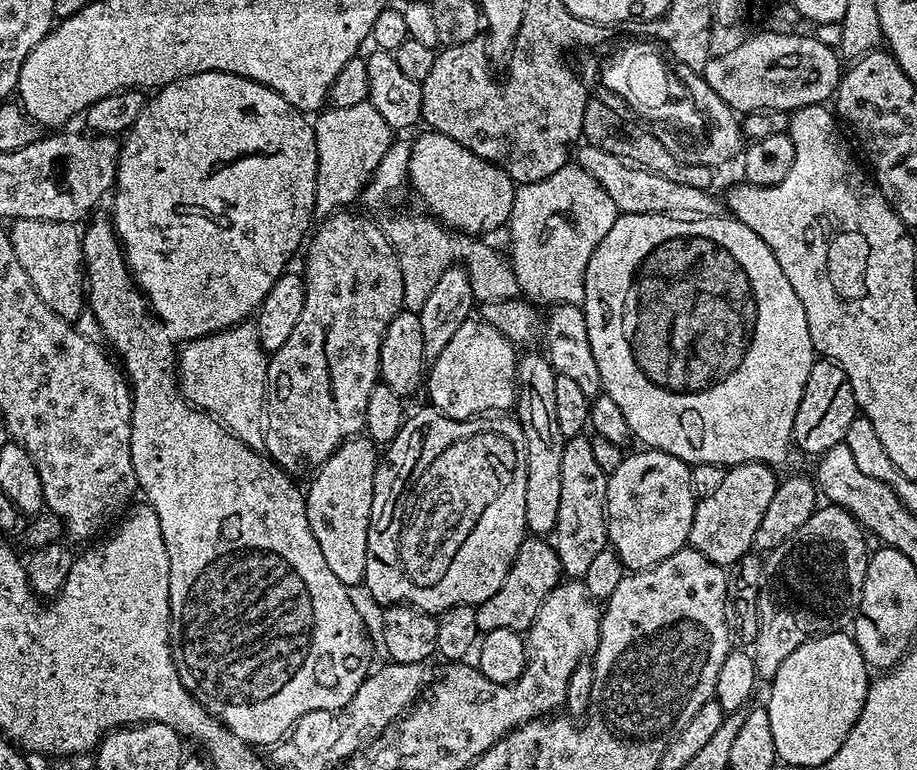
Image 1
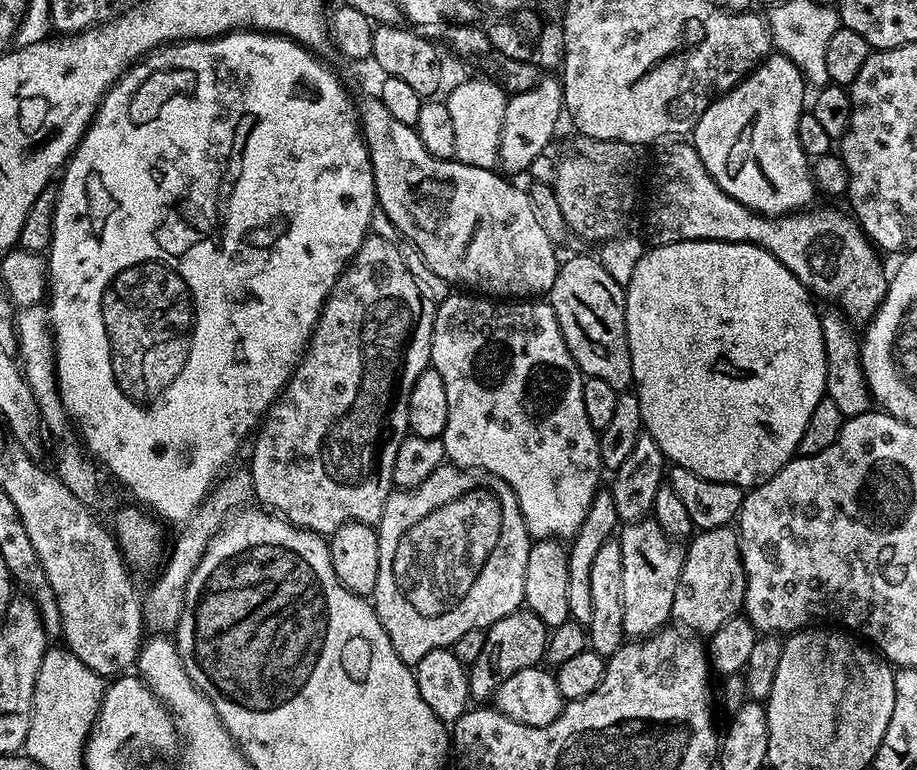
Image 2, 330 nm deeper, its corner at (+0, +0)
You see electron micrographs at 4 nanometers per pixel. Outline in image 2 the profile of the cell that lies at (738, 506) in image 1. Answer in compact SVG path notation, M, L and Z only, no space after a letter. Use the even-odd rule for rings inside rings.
M735 527L697 531L686 544L682 574L674 594L672 620L681 629L707 638L727 620L741 615L745 594L746 574L740 561L740 537Z

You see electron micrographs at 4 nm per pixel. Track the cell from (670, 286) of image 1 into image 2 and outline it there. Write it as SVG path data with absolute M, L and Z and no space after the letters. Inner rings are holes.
M679 240L649 247L638 259L624 293L626 334L632 363L632 384L642 406L643 431L654 438L665 461L685 468L707 480L726 482L745 490L764 484L797 455L806 422L814 414L814 406L825 399L826 350L822 342L821 313L812 305L814 296L797 276L774 254L756 244L739 244L725 240Z

